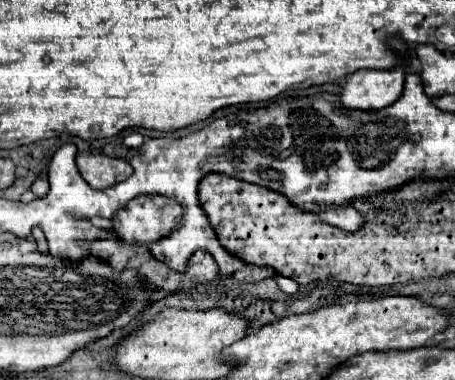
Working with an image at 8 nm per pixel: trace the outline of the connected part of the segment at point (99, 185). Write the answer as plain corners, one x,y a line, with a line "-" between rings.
91,152
77,154
77,168
83,180
93,190
107,190
113,184
123,182
133,174
129,162
119,158
109,158
105,154
91,154

